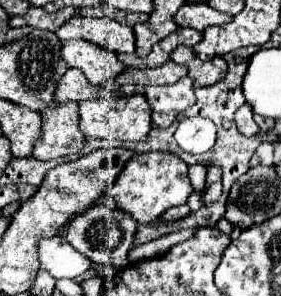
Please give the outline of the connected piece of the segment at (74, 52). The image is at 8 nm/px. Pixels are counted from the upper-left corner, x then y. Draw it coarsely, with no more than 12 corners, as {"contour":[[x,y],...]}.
{"contour":[[82,39],[66,41],[62,57],[92,85],[126,69],[116,53]]}

